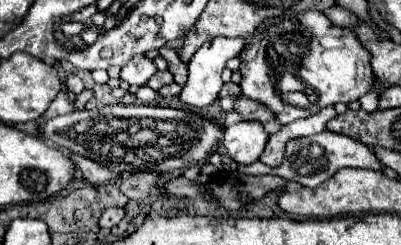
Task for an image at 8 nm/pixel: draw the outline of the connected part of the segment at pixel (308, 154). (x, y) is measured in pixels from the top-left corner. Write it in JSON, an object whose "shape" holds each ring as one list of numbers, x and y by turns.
{"shape":[[324,130,314,136,306,136,302,140,290,140,290,146,286,148,286,156,282,166,272,170,272,174,278,174,288,180,296,180,302,186,316,188,322,182,330,180,340,168,368,168,368,170,384,170,384,164,376,158,376,154,362,142,354,138,346,138,342,134,334,134,330,130]]}

